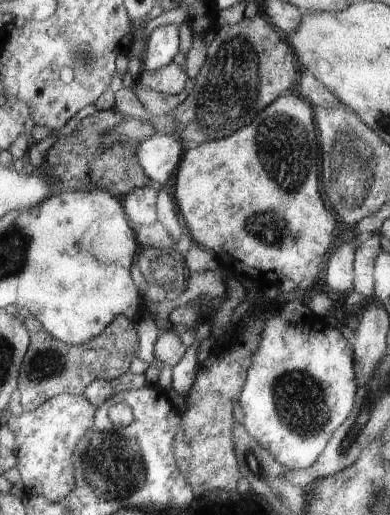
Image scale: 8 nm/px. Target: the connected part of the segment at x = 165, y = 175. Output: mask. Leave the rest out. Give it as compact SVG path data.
M156 133L152 138L141 142L137 150L144 174L156 186L166 184L176 174L184 154L180 138L166 133Z

